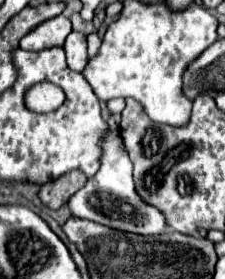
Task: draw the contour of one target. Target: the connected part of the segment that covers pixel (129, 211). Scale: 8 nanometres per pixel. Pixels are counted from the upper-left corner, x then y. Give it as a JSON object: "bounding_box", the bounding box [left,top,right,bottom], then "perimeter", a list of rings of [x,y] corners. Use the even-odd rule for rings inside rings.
{"bounding_box":[70,132,166,235],"perimeter":[[[117,132],[106,135],[106,141],[102,143],[104,155],[100,171],[86,181],[86,185],[70,197],[70,209],[76,217],[90,217],[90,221],[128,231],[138,235],[160,235],[166,231],[166,217],[152,205],[146,205],[146,201],[138,199],[134,179],[132,179],[132,163],[128,155],[122,151],[122,139]]]}

